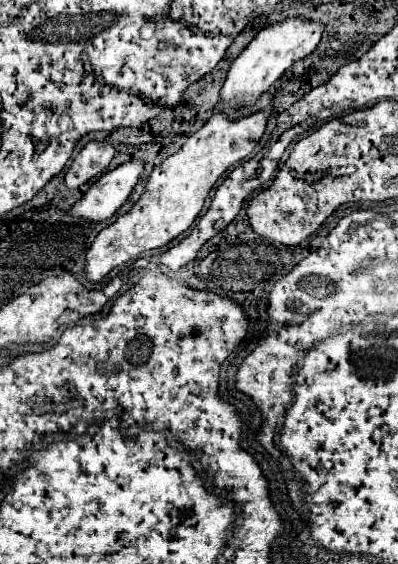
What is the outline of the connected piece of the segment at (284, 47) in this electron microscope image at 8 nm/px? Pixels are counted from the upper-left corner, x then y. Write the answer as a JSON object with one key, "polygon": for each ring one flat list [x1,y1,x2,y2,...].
{"polygon":[[291,16,283,22,269,24,269,26,261,28,257,32,257,36,251,40,251,44,231,64,227,80,221,90,221,104,227,104,231,108,239,108,239,106,249,106,249,104,257,102,257,98,277,78,281,78,283,72,293,66,293,62,305,58,307,54,311,54,317,48,321,34,323,34,323,28,325,26,321,22,305,20,301,16]]}

